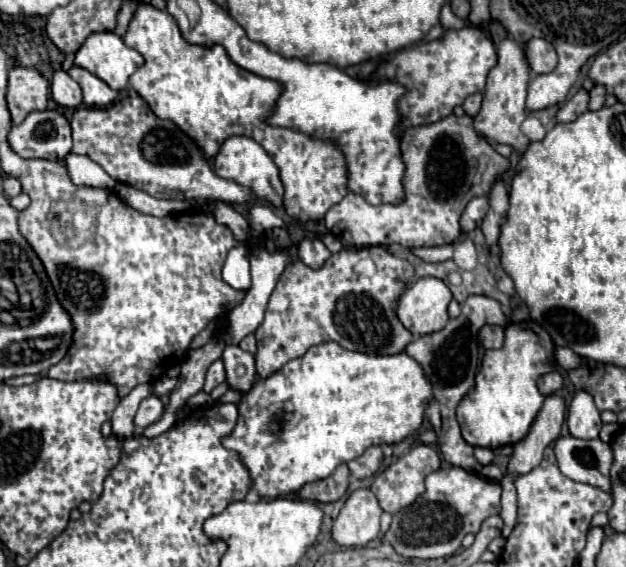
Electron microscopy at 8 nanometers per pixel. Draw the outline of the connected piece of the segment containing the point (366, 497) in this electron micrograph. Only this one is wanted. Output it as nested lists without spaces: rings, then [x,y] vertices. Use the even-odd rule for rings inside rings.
[[[356,489],[344,503],[332,527],[332,539],[342,547],[364,547],[378,537],[382,509],[370,489]]]

